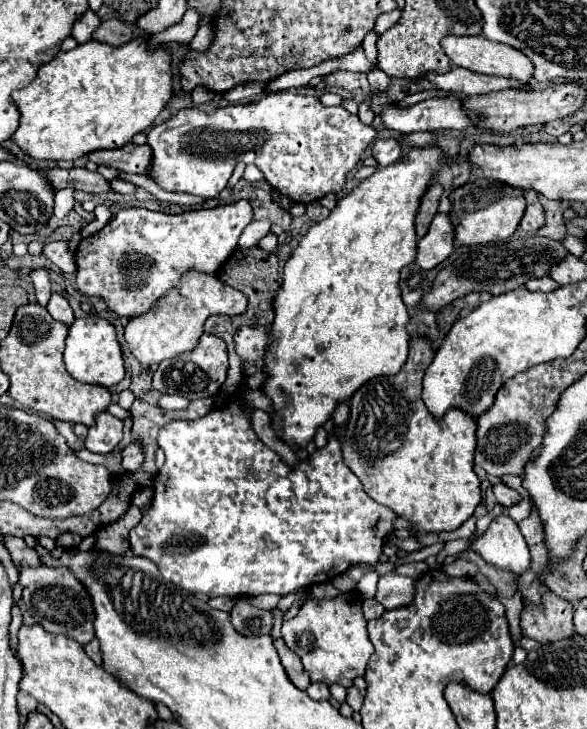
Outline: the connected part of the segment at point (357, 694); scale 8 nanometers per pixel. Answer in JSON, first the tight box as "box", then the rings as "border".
{"box":[347,685,363,711],"border":[[[355,685],[347,689],[347,703],[351,705],[353,711],[359,711],[361,705],[363,705],[363,693]]]}

